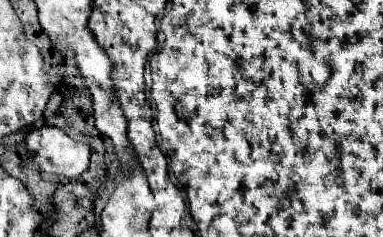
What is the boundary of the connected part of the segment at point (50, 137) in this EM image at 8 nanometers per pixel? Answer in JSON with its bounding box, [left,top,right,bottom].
[25,127,89,181]

